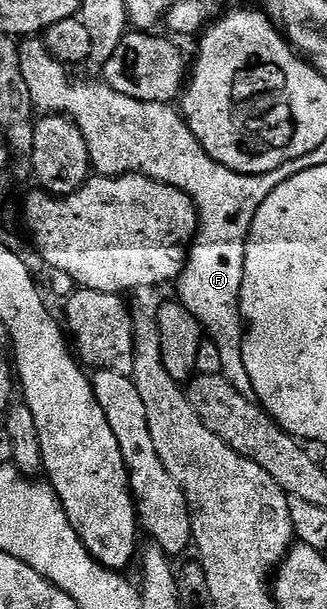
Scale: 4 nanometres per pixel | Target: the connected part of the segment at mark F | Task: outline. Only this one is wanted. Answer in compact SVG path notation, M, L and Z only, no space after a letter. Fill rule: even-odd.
M31 36L19 46L19 63L25 76L25 84L29 88L31 102L40 115L67 115L75 122L77 128L84 134L85 143L88 145L91 165L96 175L105 178L118 178L120 174L144 174L166 186L177 188L185 192L195 201L199 210L199 233L191 243L189 257L183 266L183 273L177 279L179 286L178 301L183 304L199 321L202 333L217 346L221 356L221 370L229 372L232 379L237 380L240 390L250 391L251 381L245 372L243 359L243 317L239 314L239 297L241 284L245 276L245 248L247 238L253 228L253 216L257 216L257 208L265 204L265 200L285 180L297 176L302 170L307 169L308 159L298 158L277 167L268 174L238 174L225 164L217 164L205 148L193 136L187 126L182 113L174 105L166 102L142 102L133 100L129 96L121 96L106 84L95 82L74 82L70 78L68 67L57 62L47 50L46 41Z

